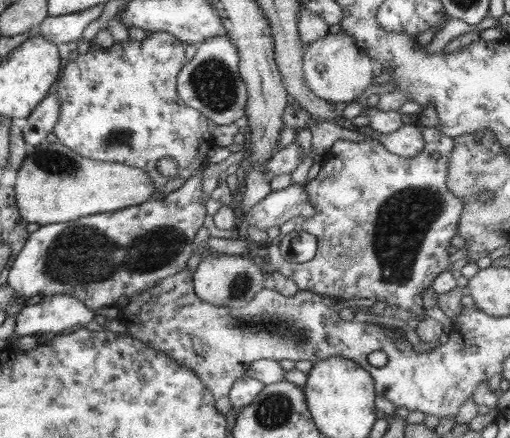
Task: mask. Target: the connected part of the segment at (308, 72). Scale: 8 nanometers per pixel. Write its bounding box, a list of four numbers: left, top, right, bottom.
[303,29,378,104]

